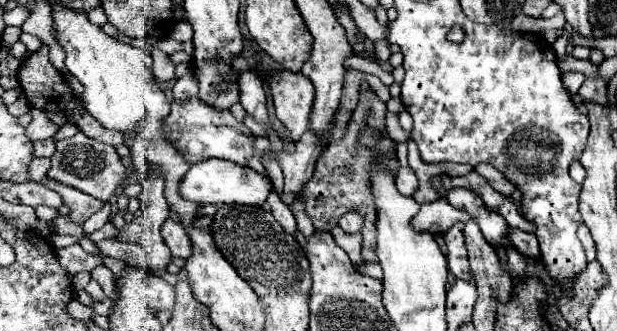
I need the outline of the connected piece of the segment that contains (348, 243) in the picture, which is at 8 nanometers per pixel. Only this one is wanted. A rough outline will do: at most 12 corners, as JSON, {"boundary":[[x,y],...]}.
{"boundary":[[335,226],[332,235],[354,267],[362,264],[362,234],[344,233]]}

